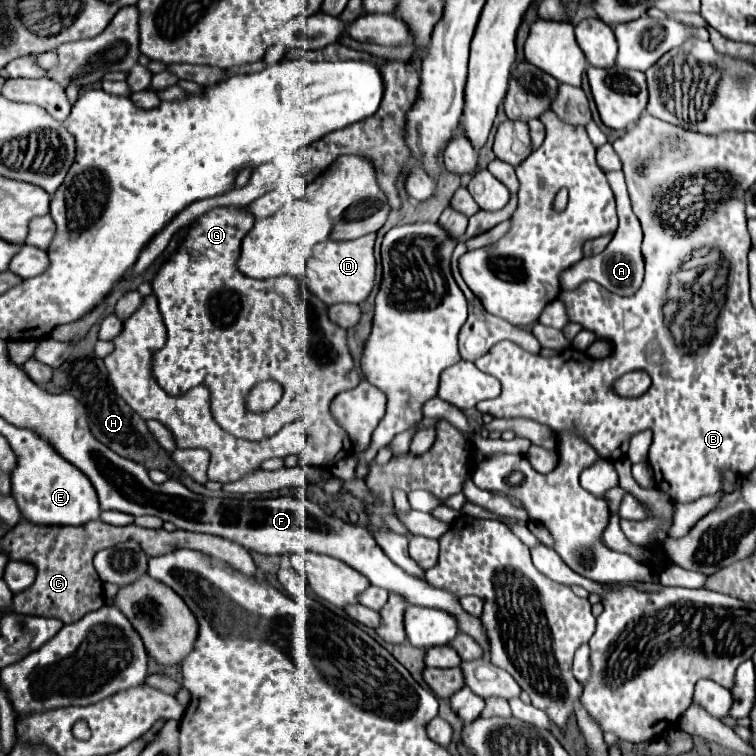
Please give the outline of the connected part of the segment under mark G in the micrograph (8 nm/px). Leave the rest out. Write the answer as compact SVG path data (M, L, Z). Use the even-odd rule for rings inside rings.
M216 208L204 216L200 216L192 228L190 228L190 234L186 238L186 242L182 242L180 246L180 252L176 252L162 268L160 272L156 274L156 278L152 280L152 290L156 292L158 296L158 308L160 308L160 314L164 318L164 324L166 324L166 332L168 332L168 340L164 344L162 350L158 350L154 354L154 378L156 382L166 390L166 394L186 394L190 392L192 388L196 386L206 386L210 390L210 410L212 410L212 416L214 420L220 424L222 430L230 432L232 436L236 438L244 438L244 440L264 440L264 438L270 438L274 436L280 428L284 428L286 424L292 424L296 420L304 420L306 422L306 432L308 432L308 438L306 438L306 452L302 454L302 468L310 468L310 466L320 466L320 468L332 468L338 460L350 456L350 450L352 450L352 440L348 436L348 432L344 432L344 428L336 422L336 418L332 416L330 412L330 404L332 400L342 392L346 390L346 386L358 386L360 384L360 372L356 370L354 366L354 360L352 360L352 354L348 350L348 332L344 328L340 328L338 324L334 324L332 320L328 320L328 334L318 334L318 344L314 342L314 336L312 336L312 330L308 328L308 320L306 320L306 308L304 308L304 300L302 300L302 292L300 292L300 280L298 278L292 278L292 276L282 276L282 278L270 278L270 280L254 280L246 274L242 274L238 270L238 258L240 258L240 240L244 238L244 234L252 228L254 224L254 218L244 212L242 208ZM280 318L282 318L282 324L286 322L286 332L280 332ZM264 380L276 380L282 384L284 388L284 396L282 400L270 408L268 412L250 412L244 404L244 398L248 396L248 392L254 388L254 384L258 382L264 382Z

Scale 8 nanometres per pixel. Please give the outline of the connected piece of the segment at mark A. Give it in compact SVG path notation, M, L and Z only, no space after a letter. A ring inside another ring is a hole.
M590 122L586 126L588 130L588 136L592 140L592 144L598 148L598 154L596 154L596 160L600 162L600 168L606 170L606 178L608 178L608 184L614 193L616 208L618 208L618 218L620 218L620 224L614 232L614 238L610 240L610 244L606 246L604 252L596 254L596 256L590 256L590 258L582 258L578 264L574 264L572 268L568 268L564 274L560 274L560 282L584 282L584 280L594 280L598 284L602 284L604 288L608 288L610 292L614 294L620 294L620 296L630 296L634 294L640 284L642 284L642 276L644 276L644 262L642 262L642 254L640 254L640 242L642 242L642 228L640 228L640 222L638 218L634 216L632 212L632 206L626 186L626 180L624 172L620 170L622 168L622 162L618 158L618 154L614 152L612 144L606 144L606 136L604 132L594 124Z

